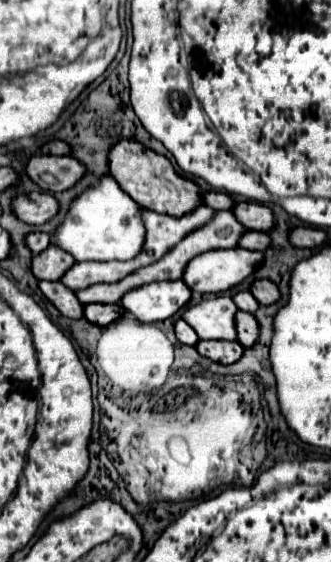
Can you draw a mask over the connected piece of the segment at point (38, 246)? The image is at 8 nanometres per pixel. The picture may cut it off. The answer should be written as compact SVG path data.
M30 233L28 235L28 247L34 255L40 255L48 245L52 245L52 239L48 233Z

